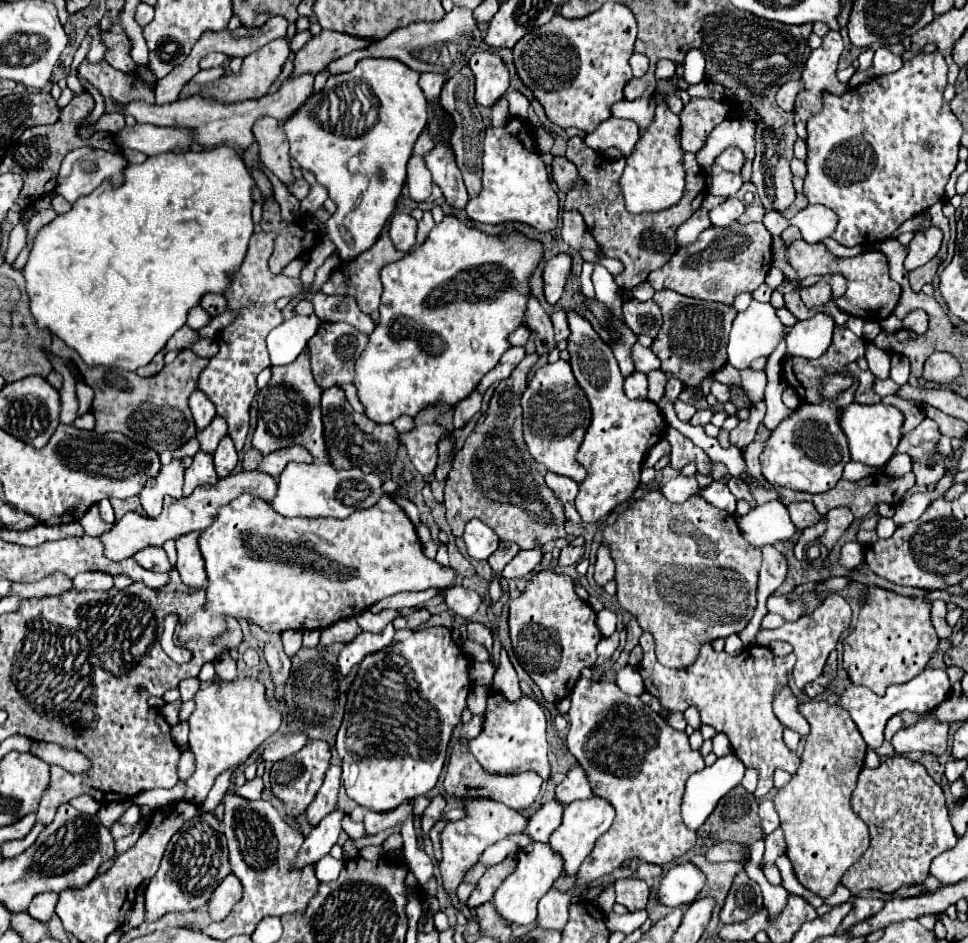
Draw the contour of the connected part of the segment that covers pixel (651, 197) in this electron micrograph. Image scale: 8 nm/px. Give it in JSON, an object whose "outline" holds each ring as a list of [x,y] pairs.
{"outline":[[[666,104],[656,106],[654,122],[644,130],[632,154],[626,158],[626,168],[620,178],[622,194],[626,200],[626,210],[630,214],[660,212],[674,204],[684,194],[684,150],[680,148],[680,118],[668,110]]]}

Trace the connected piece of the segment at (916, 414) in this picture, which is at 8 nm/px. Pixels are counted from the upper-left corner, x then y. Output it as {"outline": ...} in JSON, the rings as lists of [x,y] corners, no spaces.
{"outline":[[[884,396],[882,404],[892,404],[904,414],[904,426],[902,426],[904,432],[914,430],[926,418],[924,406],[918,404],[918,402],[910,402],[910,400],[904,400],[904,398],[898,398],[898,396]]]}

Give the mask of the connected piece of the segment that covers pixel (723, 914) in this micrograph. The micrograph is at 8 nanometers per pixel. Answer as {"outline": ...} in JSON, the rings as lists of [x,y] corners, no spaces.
{"outline":[[[740,870],[734,876],[734,882],[732,882],[728,896],[724,900],[724,906],[720,910],[720,922],[722,924],[742,922],[750,914],[754,914],[754,910],[758,910],[758,906],[762,906],[760,886]]]}

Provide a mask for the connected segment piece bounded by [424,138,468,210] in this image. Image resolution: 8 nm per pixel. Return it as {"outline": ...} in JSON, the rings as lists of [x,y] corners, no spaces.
{"outline":[[[436,138],[436,146],[430,154],[424,156],[426,164],[428,164],[428,170],[432,172],[432,180],[436,186],[440,186],[442,194],[444,194],[444,200],[446,204],[450,204],[454,210],[464,210],[466,204],[468,204],[468,192],[466,192],[466,186],[462,182],[462,174],[456,166],[456,160],[454,160],[454,154],[446,154],[446,146],[442,146],[442,142],[438,142]]]}

